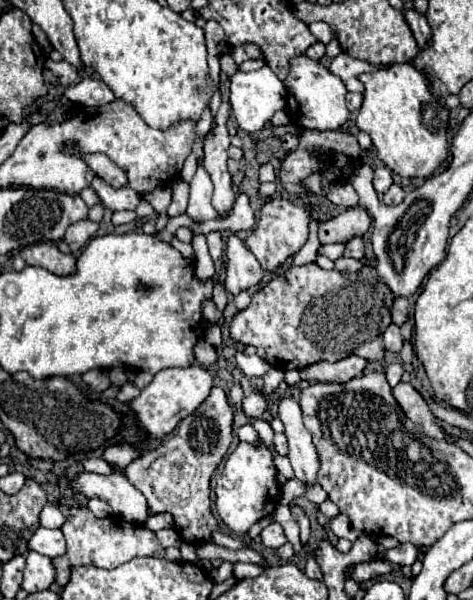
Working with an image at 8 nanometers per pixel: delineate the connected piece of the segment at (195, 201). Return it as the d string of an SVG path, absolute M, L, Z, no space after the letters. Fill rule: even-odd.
M198 165L198 171L194 179L190 181L190 203L188 203L188 215L196 221L206 221L206 219L218 219L218 211L212 207L212 181L210 175L202 165Z

